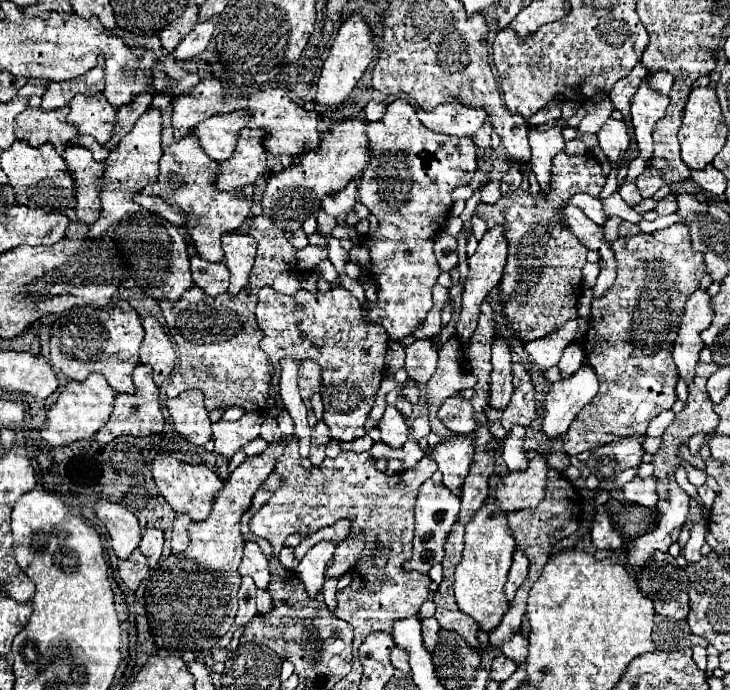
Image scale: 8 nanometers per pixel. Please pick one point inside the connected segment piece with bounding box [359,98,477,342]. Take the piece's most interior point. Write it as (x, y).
(407, 184)

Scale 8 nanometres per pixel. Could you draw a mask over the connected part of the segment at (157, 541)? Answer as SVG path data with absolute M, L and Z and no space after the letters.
M149 528L145 532L145 536L141 538L139 542L139 550L143 552L143 556L149 560L149 566L155 566L159 556L161 556L161 550L163 550L163 532L157 530L157 528Z

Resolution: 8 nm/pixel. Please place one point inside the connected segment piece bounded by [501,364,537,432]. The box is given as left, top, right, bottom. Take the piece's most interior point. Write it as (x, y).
(521, 410)

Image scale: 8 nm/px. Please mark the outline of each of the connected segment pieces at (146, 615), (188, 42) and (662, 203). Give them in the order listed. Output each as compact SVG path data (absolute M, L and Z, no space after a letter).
M273 442L261 454L247 458L237 468L237 472L231 472L229 480L225 482L225 488L217 494L211 516L203 522L191 522L189 525L188 535L191 542L189 542L187 550L177 554L177 556L169 556L159 566L155 566L149 572L149 578L143 580L135 592L119 586L113 580L115 606L117 606L119 620L121 620L121 630L123 630L121 634L123 634L123 646L125 646L123 662L129 664L129 670L141 668L147 662L147 658L153 654L159 654L159 656L167 656L167 654L173 656L175 654L175 656L183 658L185 662L205 660L205 656L209 656L209 650L227 634L227 630L235 622L237 590L241 584L241 576L237 572L237 566L243 558L245 540L241 536L239 522L241 522L241 516L249 510L255 492L267 480L267 476L271 474L273 466L281 454L283 454L283 444Z
M209 20L207 22L199 22L195 26L195 30L191 34L187 34L185 40L181 40L181 44L177 46L175 58L177 60L187 60L187 58L193 58L193 56L201 54L207 48L207 44L209 44L211 34L213 34L211 22Z
M669 194L669 196L665 196L663 200L659 200L659 204L657 204L655 212L657 212L659 216L675 214L675 212L677 212L677 200L675 200L675 196L673 196L673 194Z

